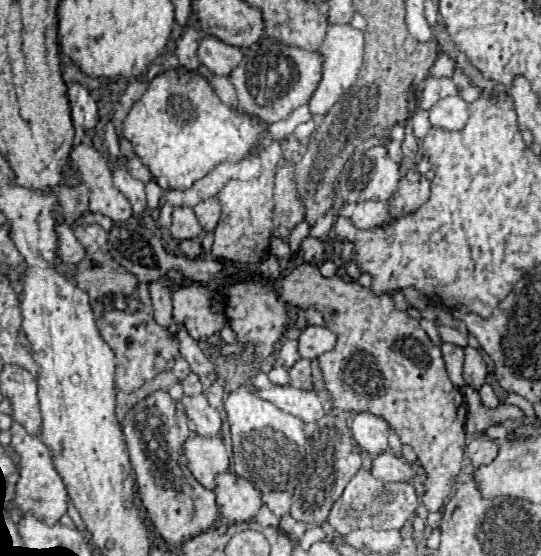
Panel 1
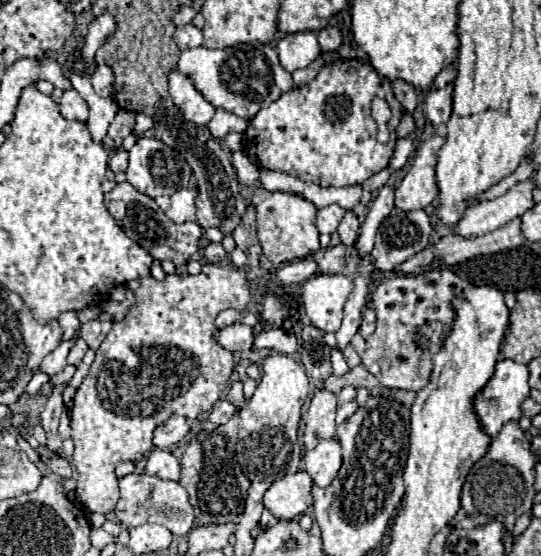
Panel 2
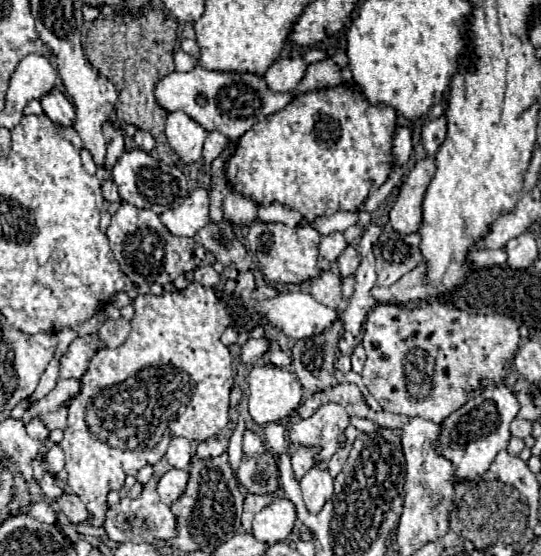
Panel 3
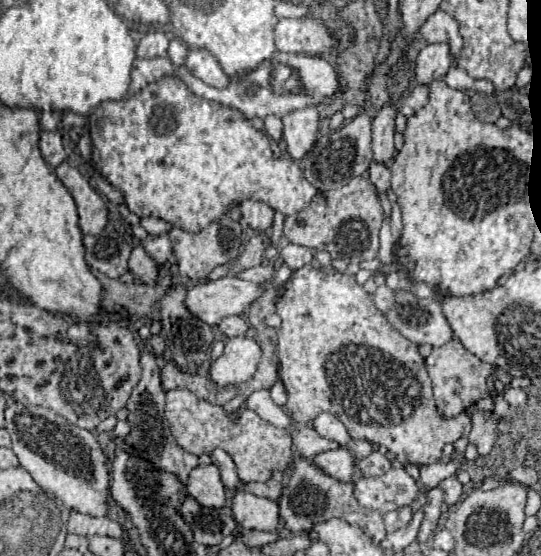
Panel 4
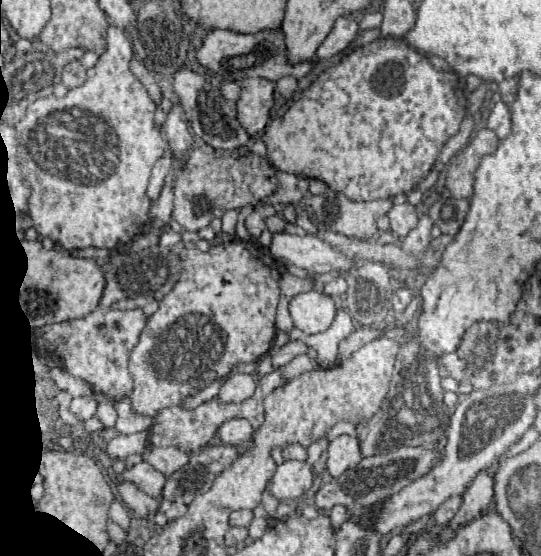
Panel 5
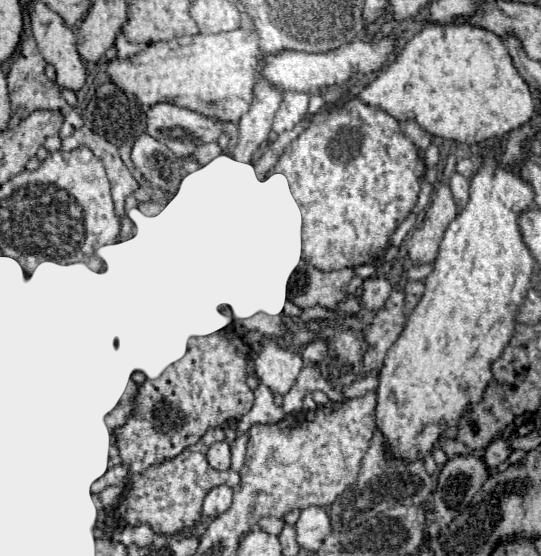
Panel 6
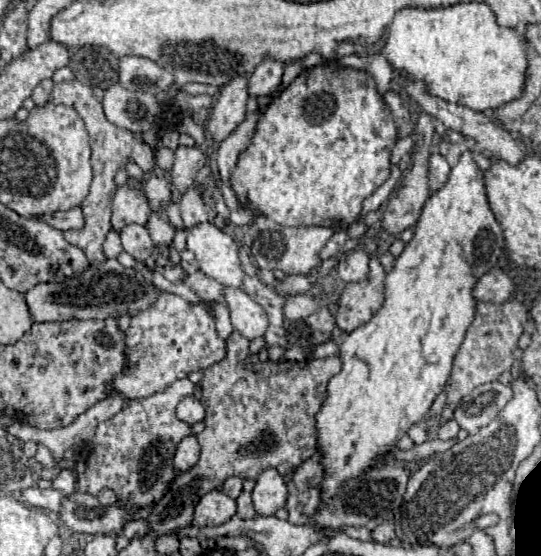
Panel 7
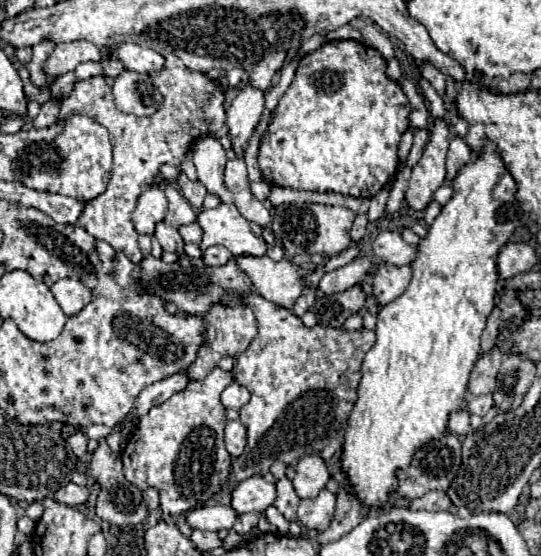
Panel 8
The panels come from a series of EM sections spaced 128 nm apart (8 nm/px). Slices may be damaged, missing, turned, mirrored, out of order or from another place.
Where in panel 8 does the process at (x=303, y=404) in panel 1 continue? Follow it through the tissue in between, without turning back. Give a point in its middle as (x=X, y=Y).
(x=179, y=449)

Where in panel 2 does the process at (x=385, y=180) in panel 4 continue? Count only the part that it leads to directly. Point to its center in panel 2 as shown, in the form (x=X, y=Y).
(x=119, y=163)

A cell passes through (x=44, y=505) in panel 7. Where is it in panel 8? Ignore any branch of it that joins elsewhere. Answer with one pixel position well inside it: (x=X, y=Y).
(x=71, y=495)

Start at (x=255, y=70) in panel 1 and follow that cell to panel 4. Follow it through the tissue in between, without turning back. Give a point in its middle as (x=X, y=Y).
(x=286, y=83)

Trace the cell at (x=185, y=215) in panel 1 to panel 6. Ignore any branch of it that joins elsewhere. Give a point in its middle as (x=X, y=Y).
(x=389, y=323)

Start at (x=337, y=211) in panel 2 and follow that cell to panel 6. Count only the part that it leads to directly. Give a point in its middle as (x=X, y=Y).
(x=378, y=289)

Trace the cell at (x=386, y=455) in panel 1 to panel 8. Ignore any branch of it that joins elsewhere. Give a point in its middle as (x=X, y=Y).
(x=236, y=432)

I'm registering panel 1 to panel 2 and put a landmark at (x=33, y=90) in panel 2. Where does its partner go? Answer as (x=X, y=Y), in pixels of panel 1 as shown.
(x=490, y=85)

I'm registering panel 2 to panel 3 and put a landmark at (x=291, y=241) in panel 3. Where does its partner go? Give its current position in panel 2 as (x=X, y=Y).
(x=296, y=220)

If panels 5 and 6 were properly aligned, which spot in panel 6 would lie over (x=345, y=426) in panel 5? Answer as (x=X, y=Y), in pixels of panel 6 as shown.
(x=320, y=493)

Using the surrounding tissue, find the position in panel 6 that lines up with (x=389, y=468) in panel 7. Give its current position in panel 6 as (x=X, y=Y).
(x=427, y=501)

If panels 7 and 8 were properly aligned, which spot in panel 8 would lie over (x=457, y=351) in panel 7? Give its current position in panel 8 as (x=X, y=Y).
(x=492, y=316)

